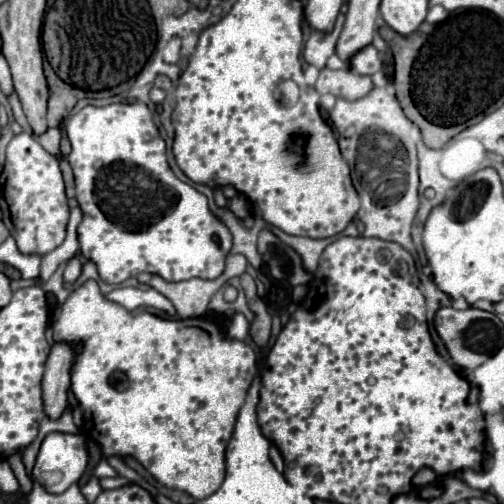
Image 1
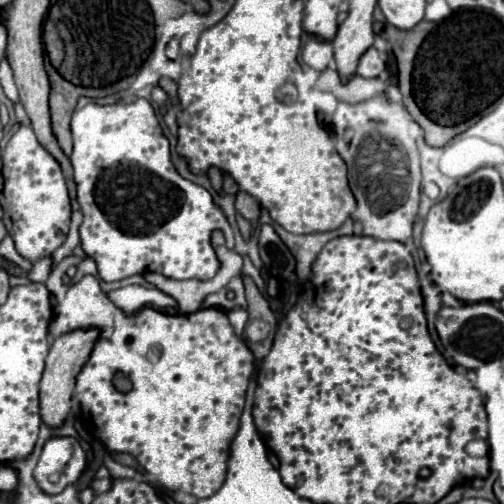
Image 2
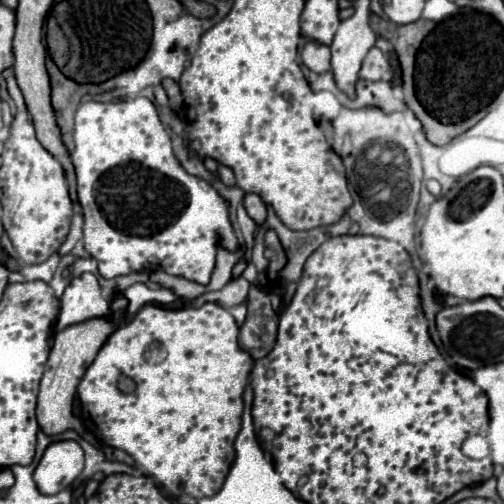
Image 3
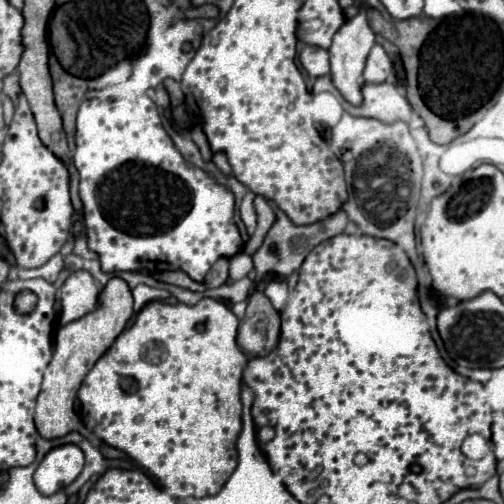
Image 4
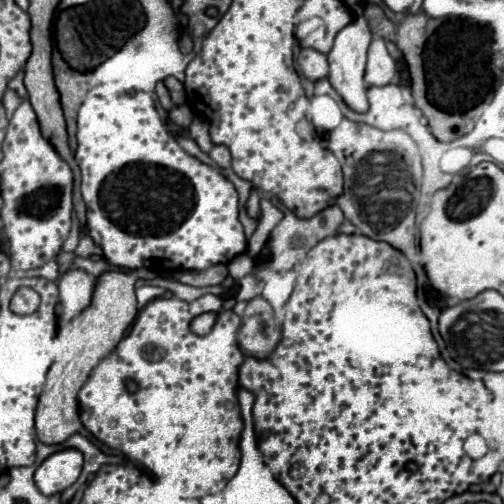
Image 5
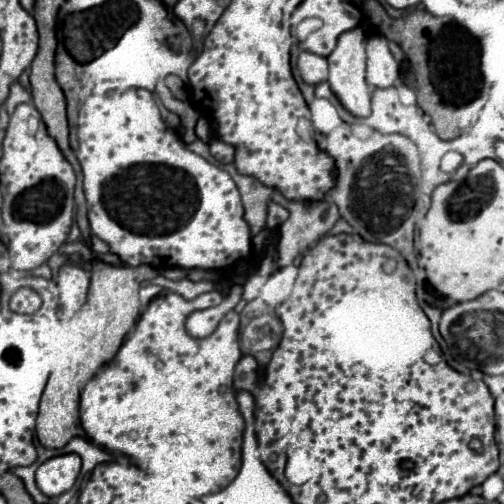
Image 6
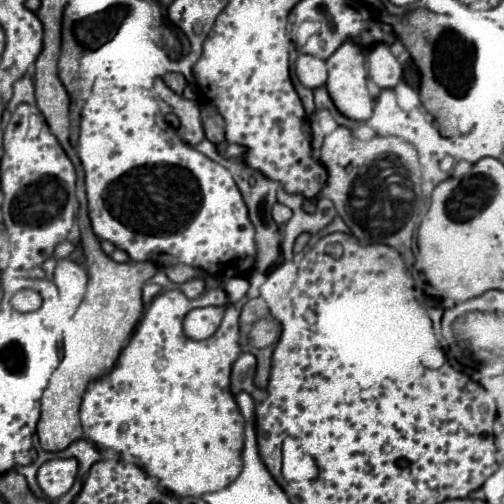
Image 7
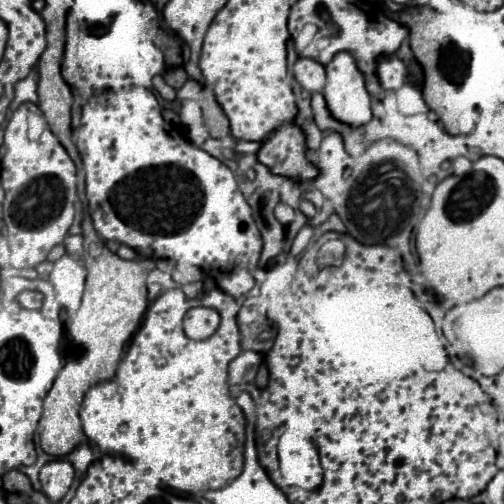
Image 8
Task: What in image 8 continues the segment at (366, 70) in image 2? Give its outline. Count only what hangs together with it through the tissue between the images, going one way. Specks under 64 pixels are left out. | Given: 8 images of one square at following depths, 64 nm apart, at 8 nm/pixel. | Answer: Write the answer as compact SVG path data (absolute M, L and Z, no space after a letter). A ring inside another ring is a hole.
M396 56L384 58L378 62L378 78L384 90L398 90L406 80L406 66Z

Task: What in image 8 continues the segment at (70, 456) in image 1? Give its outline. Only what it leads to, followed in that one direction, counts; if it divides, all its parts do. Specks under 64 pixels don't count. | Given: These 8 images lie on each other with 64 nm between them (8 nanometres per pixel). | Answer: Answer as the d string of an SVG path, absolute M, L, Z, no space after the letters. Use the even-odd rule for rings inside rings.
M54 460L48 462L40 470L40 482L42 482L42 492L50 500L62 500L64 494L68 492L70 484L74 478L74 468L66 460Z

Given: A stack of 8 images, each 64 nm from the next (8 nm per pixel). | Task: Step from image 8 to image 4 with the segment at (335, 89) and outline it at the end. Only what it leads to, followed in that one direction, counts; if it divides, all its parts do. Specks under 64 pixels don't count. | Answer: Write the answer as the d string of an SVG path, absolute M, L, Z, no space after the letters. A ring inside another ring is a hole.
M360 10L358 16L350 18L344 22L344 26L334 34L334 42L330 46L330 78L332 78L332 84L338 88L338 92L352 104L352 106L360 106L362 104L362 86L364 86L364 80L362 80L362 70L364 70L364 64L366 64L366 56L372 48L372 44L376 44L374 40L374 32L370 30L368 26L368 20L366 20L366 12Z

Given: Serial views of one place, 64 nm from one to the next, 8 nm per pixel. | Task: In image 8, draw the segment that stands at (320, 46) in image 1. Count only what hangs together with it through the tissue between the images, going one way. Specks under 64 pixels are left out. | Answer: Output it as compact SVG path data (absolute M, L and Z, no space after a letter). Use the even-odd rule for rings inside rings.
M298 58L294 64L294 78L308 92L324 92L326 72L324 66L310 58Z

